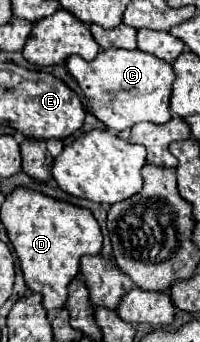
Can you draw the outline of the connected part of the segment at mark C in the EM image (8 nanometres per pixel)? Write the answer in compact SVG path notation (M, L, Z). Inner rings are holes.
M111 47L99 51L91 63L71 55L71 59L67 59L67 69L77 79L81 91L87 95L87 109L111 131L131 129L141 121L167 123L171 119L169 99L175 73L171 63L163 63L161 59L155 59L155 55L147 55L139 49L123 51Z

